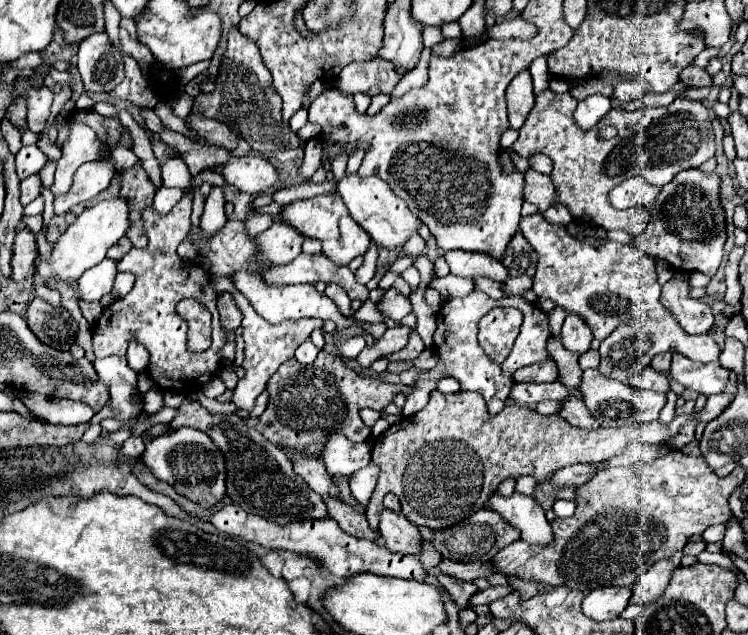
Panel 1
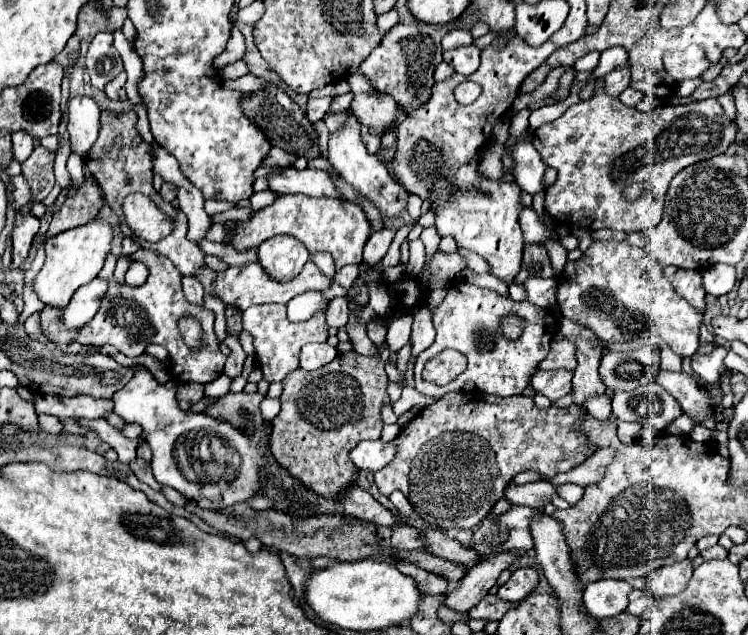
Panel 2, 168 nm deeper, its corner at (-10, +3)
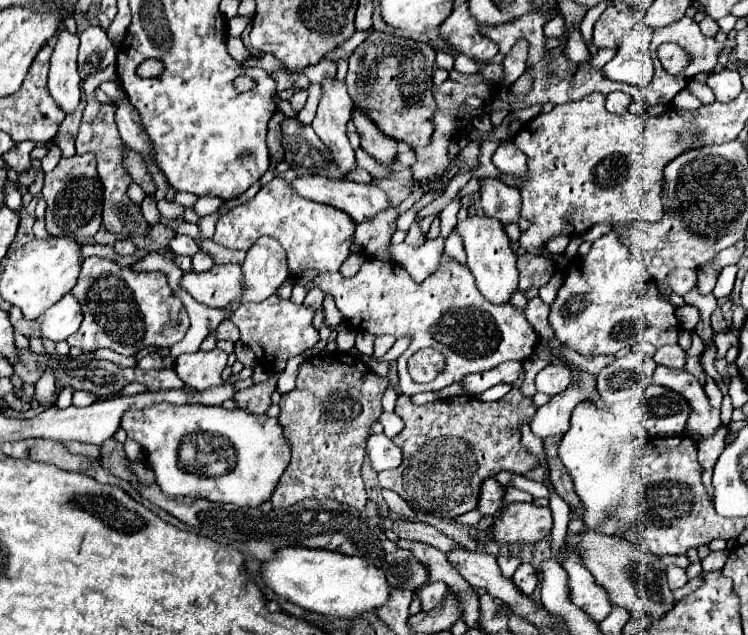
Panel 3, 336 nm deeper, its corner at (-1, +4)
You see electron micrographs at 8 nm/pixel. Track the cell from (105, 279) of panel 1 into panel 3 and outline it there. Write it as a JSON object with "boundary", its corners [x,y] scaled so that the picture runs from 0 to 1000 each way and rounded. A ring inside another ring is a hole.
{"boundary":[[[87,463],[76,479],[60,488],[57,498],[52,501],[55,529],[71,539],[87,535],[90,529],[106,520],[108,504],[111,504],[108,479],[103,479],[103,469],[98,463]]]}

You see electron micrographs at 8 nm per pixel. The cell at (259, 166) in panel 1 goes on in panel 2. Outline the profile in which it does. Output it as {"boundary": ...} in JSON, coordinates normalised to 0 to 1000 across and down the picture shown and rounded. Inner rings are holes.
{"boundary":[[[385,263],[369,276],[358,279],[361,285],[361,301],[366,304],[404,304],[412,310],[447,310],[447,313],[460,313],[441,272],[439,269],[425,269],[425,266],[393,266]]]}

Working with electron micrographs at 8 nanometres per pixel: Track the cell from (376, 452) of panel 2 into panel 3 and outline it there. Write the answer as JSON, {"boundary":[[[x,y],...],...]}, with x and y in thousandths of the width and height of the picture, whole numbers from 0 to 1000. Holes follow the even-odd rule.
{"boundary":[[[499,683],[491,693],[488,702],[491,724],[496,728],[496,737],[509,743],[509,740],[523,740],[536,731],[536,706],[528,702],[515,683]]]}

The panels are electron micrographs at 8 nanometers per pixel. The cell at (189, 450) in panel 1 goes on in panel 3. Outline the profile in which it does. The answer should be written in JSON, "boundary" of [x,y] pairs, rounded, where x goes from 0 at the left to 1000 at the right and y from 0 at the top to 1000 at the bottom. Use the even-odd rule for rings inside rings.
{"boundary":[[[202,636],[199,643],[191,643],[191,646],[180,646],[175,643],[172,649],[167,649],[167,655],[162,658],[162,674],[170,680],[170,687],[175,687],[180,696],[186,696],[191,706],[194,706],[194,715],[197,715],[197,734],[205,740],[207,746],[207,759],[213,762],[213,769],[226,778],[226,781],[255,781],[255,784],[277,784],[277,787],[285,787],[285,791],[306,791],[306,794],[317,794],[317,797],[338,797],[344,800],[349,791],[360,787],[365,769],[370,765],[373,759],[373,750],[378,746],[378,740],[384,737],[386,731],[386,699],[378,693],[378,680],[376,680],[376,671],[370,665],[370,658],[360,658],[357,652],[336,652],[336,649],[328,649],[322,643],[314,643],[314,646],[301,646],[295,639],[237,639],[237,636]],[[271,683],[271,712],[269,712],[269,721],[261,718],[261,724],[247,724],[245,715],[239,718],[239,702],[245,699],[245,690],[247,687],[263,687],[263,693],[269,690]]]}

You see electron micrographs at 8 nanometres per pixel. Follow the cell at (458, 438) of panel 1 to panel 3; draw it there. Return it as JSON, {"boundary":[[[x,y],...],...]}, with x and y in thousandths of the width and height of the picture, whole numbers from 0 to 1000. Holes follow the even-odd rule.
{"boundary":[[[683,611],[683,617],[664,633],[606,624],[555,639],[544,624],[533,624],[528,652],[541,665],[541,674],[525,690],[525,696],[539,706],[541,724],[528,740],[507,743],[504,753],[509,769],[531,775],[557,809],[608,819],[638,800],[646,756],[670,740],[705,746],[721,734],[718,718],[697,699],[694,668],[705,668],[705,661],[715,655],[715,639],[694,611]]]}

